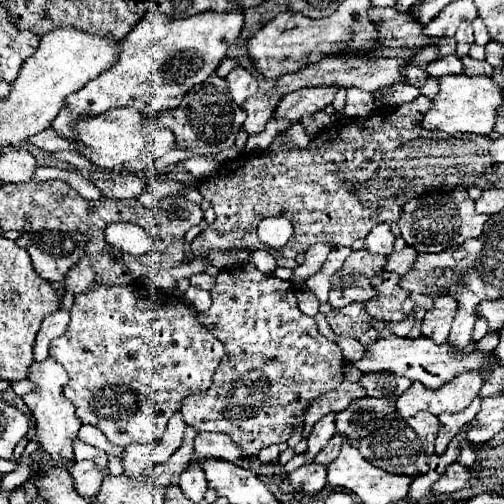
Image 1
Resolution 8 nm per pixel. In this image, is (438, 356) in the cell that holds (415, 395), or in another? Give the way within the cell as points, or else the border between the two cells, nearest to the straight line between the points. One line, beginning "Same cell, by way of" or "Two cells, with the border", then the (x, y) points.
Two cells, with the border (412, 382), (418, 381), (425, 387), (436, 389), (442, 387), (445, 383), (451, 382), (464, 371), (480, 371)

